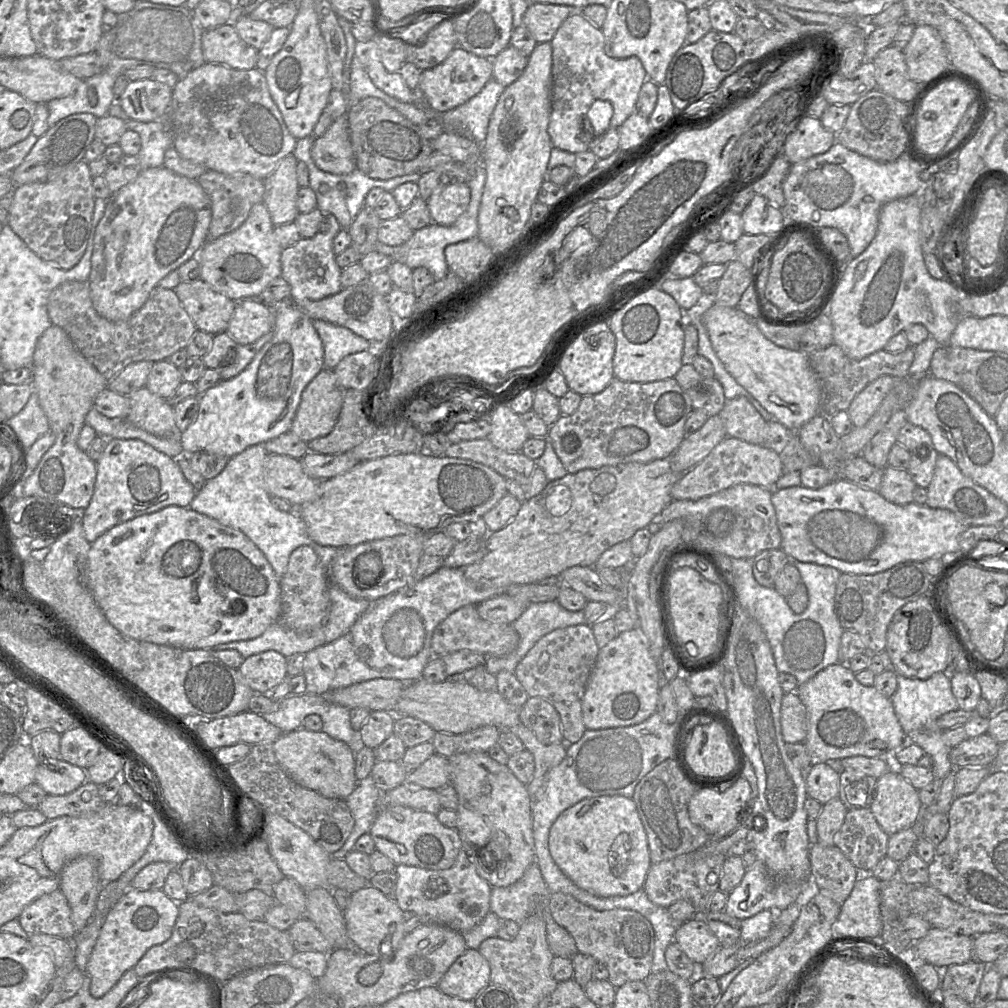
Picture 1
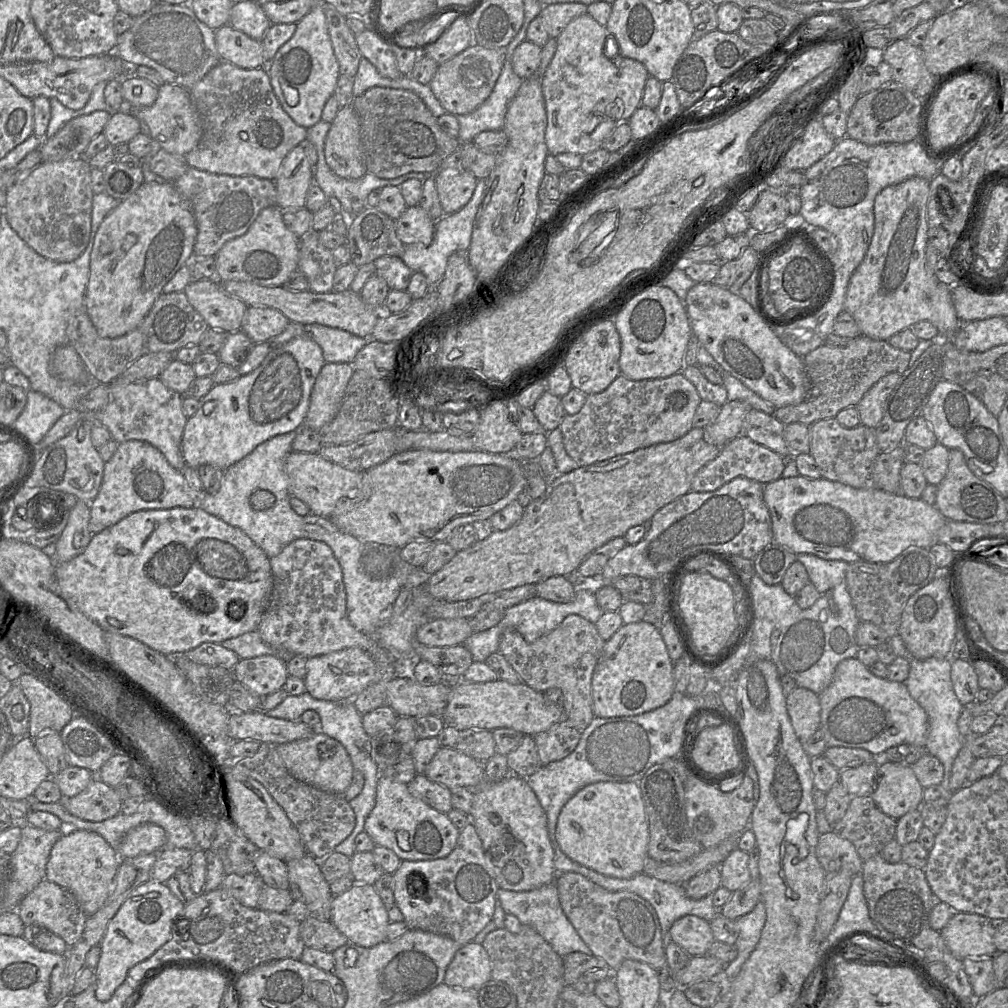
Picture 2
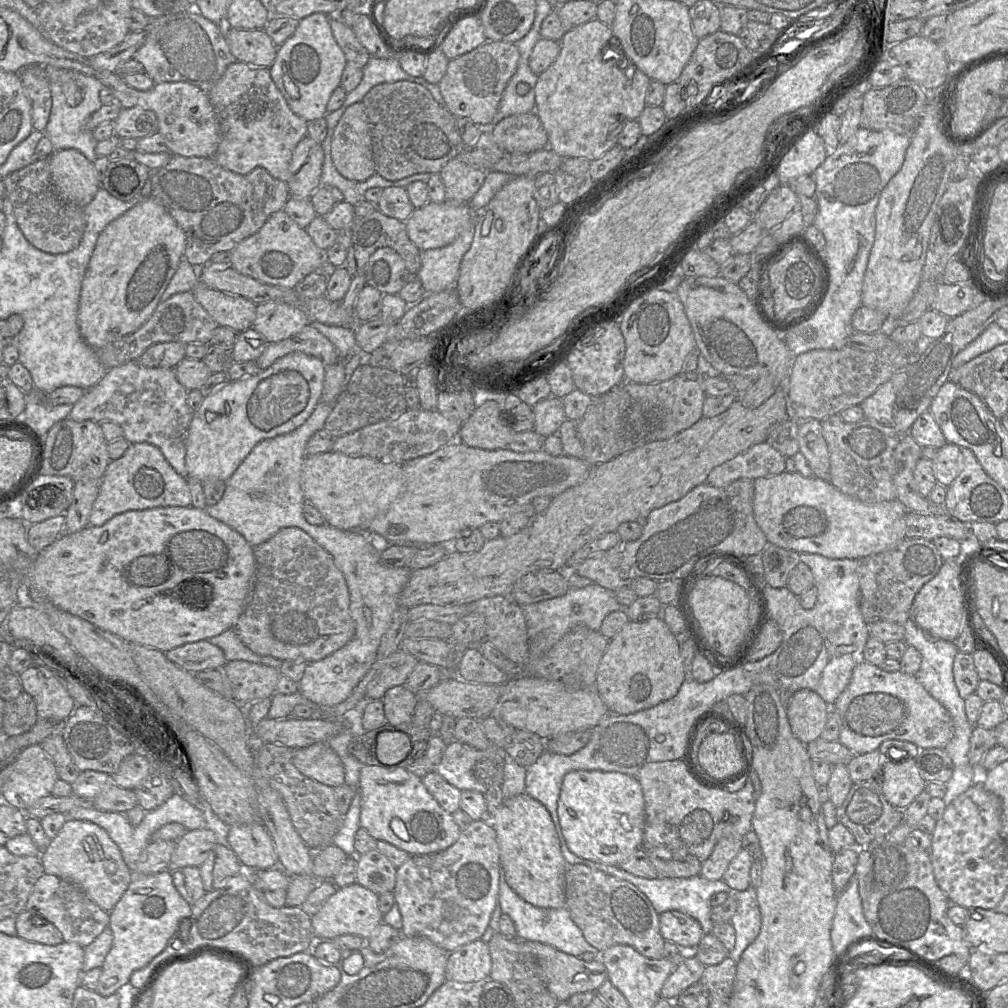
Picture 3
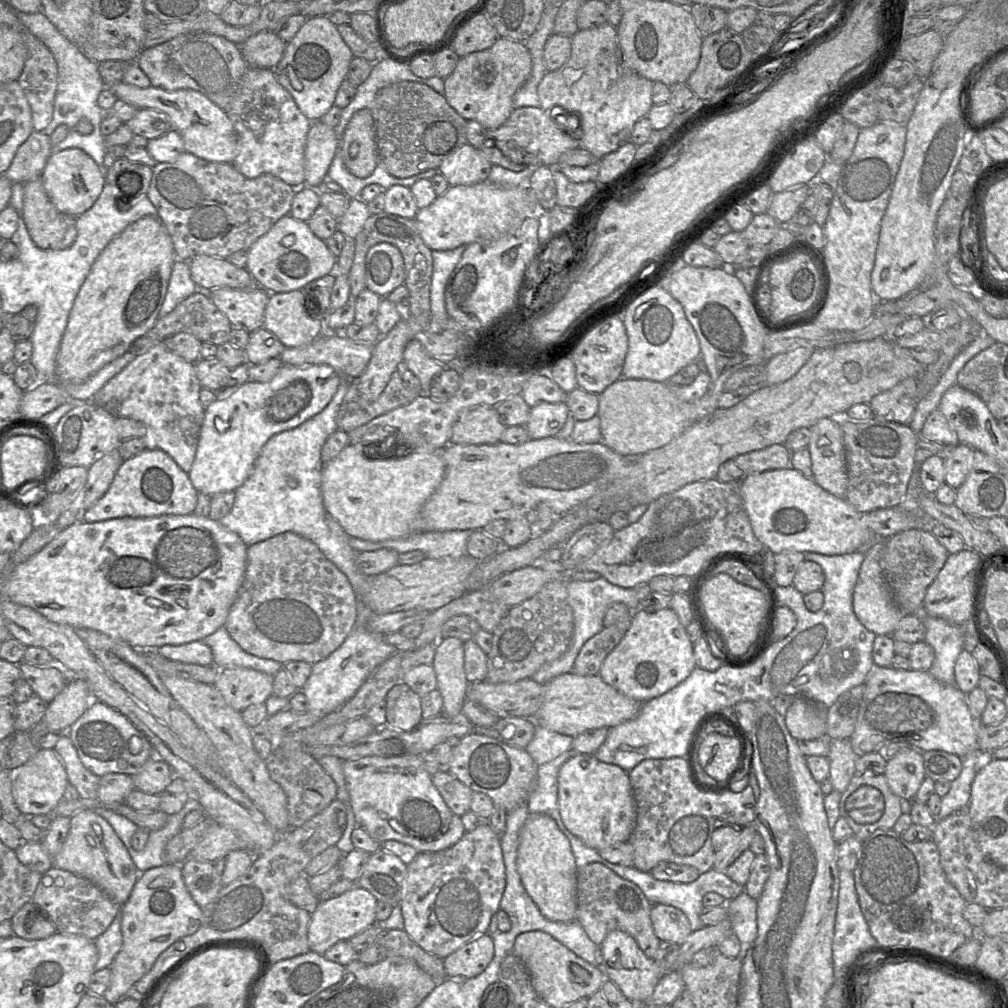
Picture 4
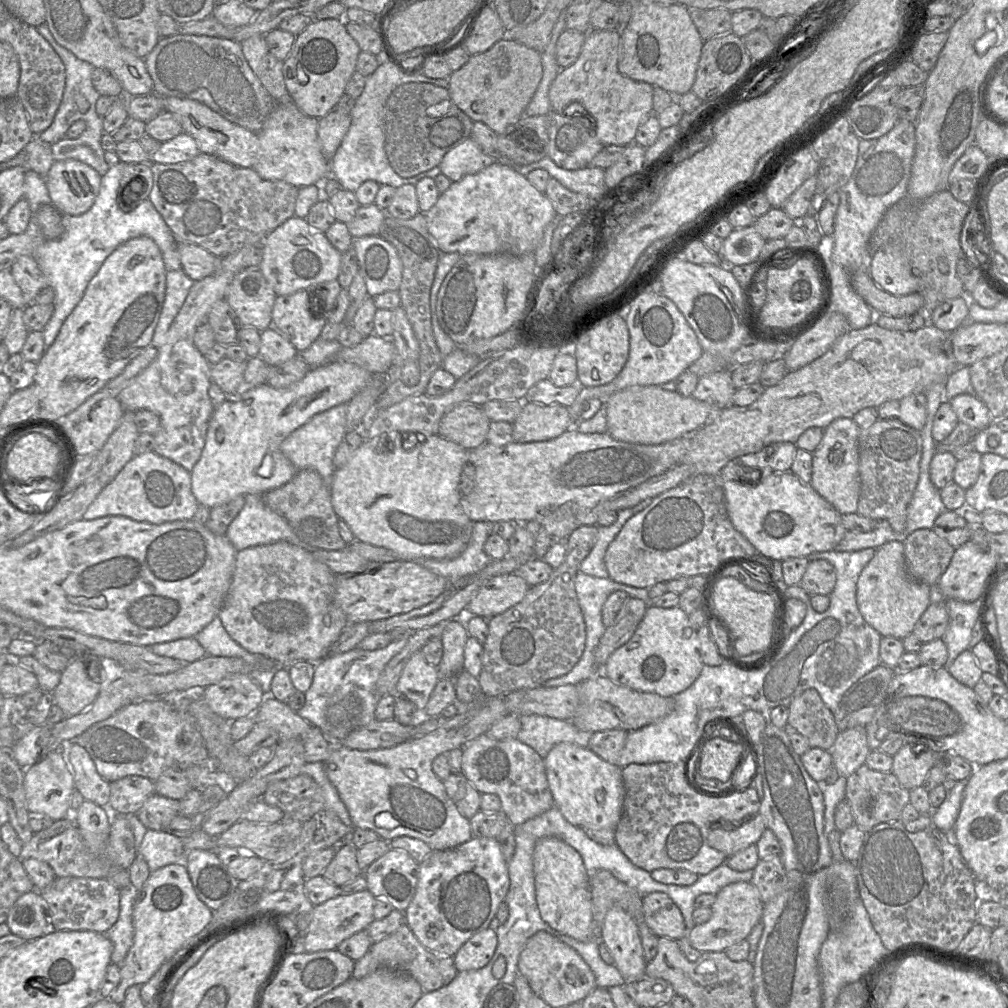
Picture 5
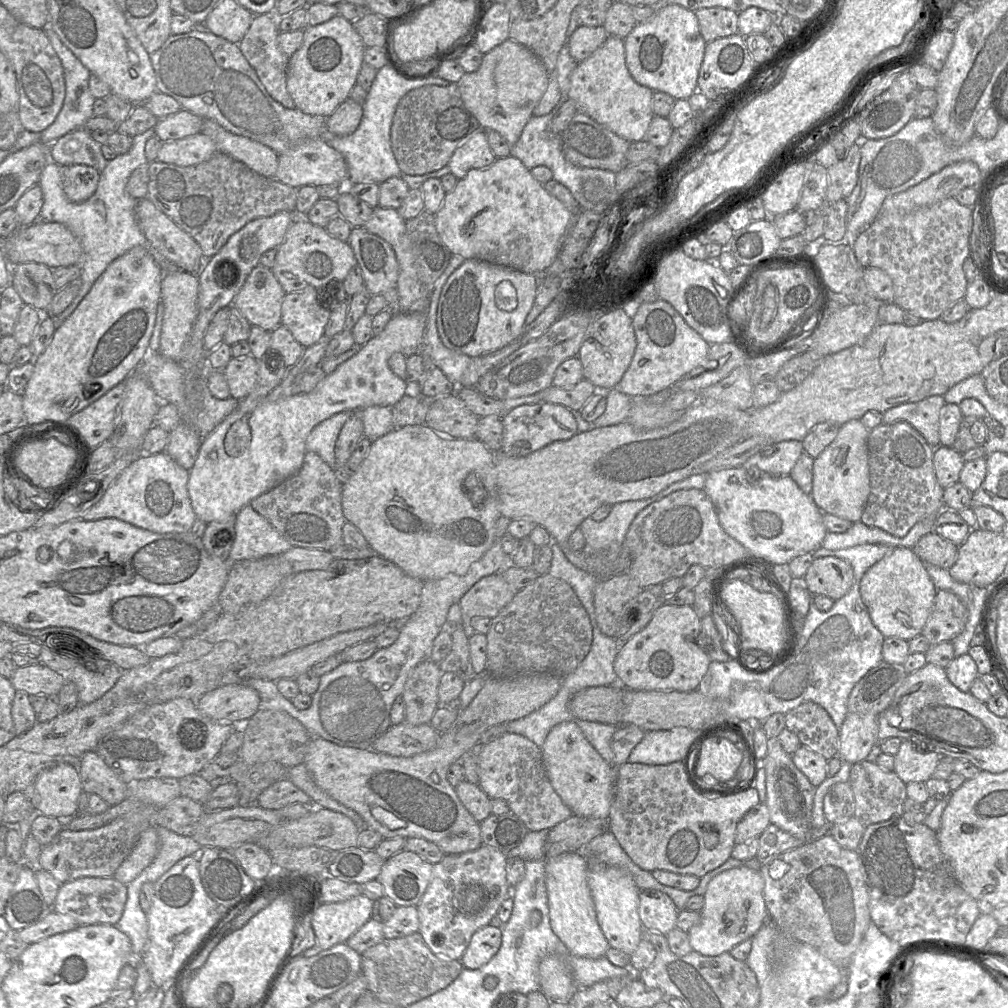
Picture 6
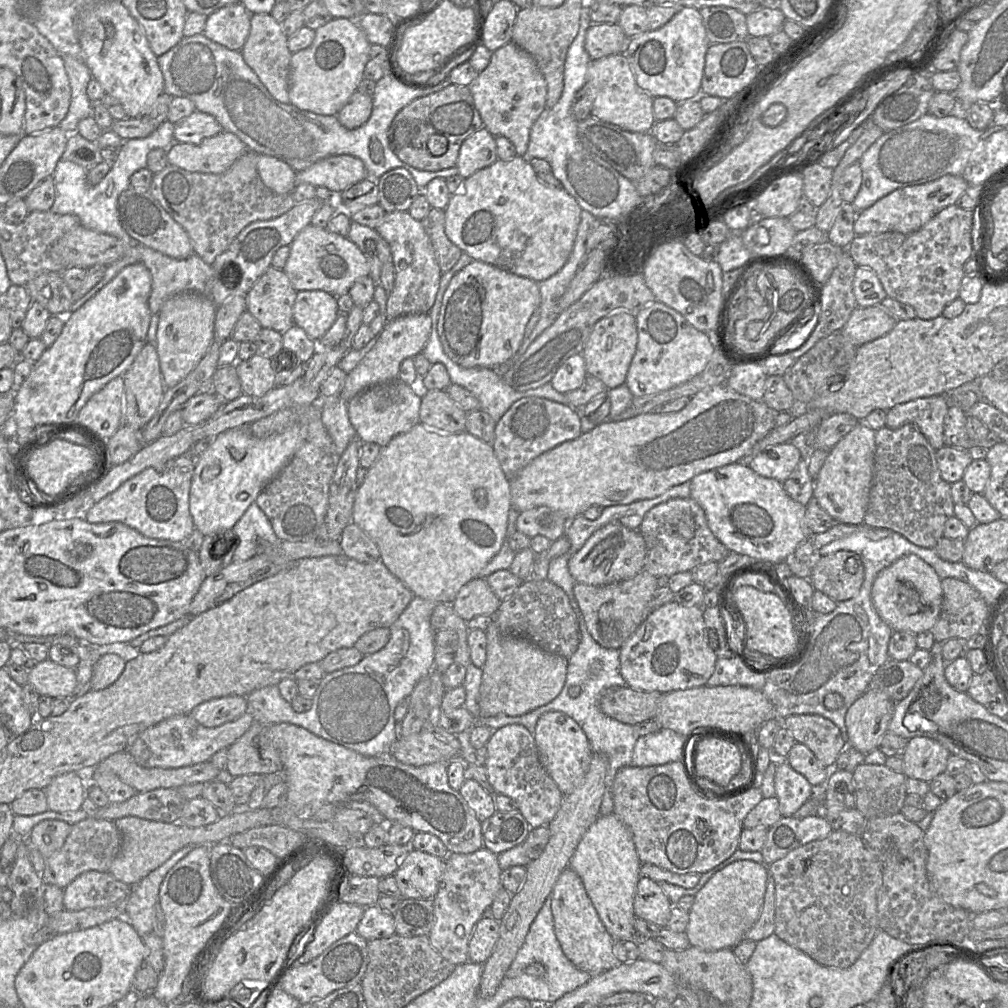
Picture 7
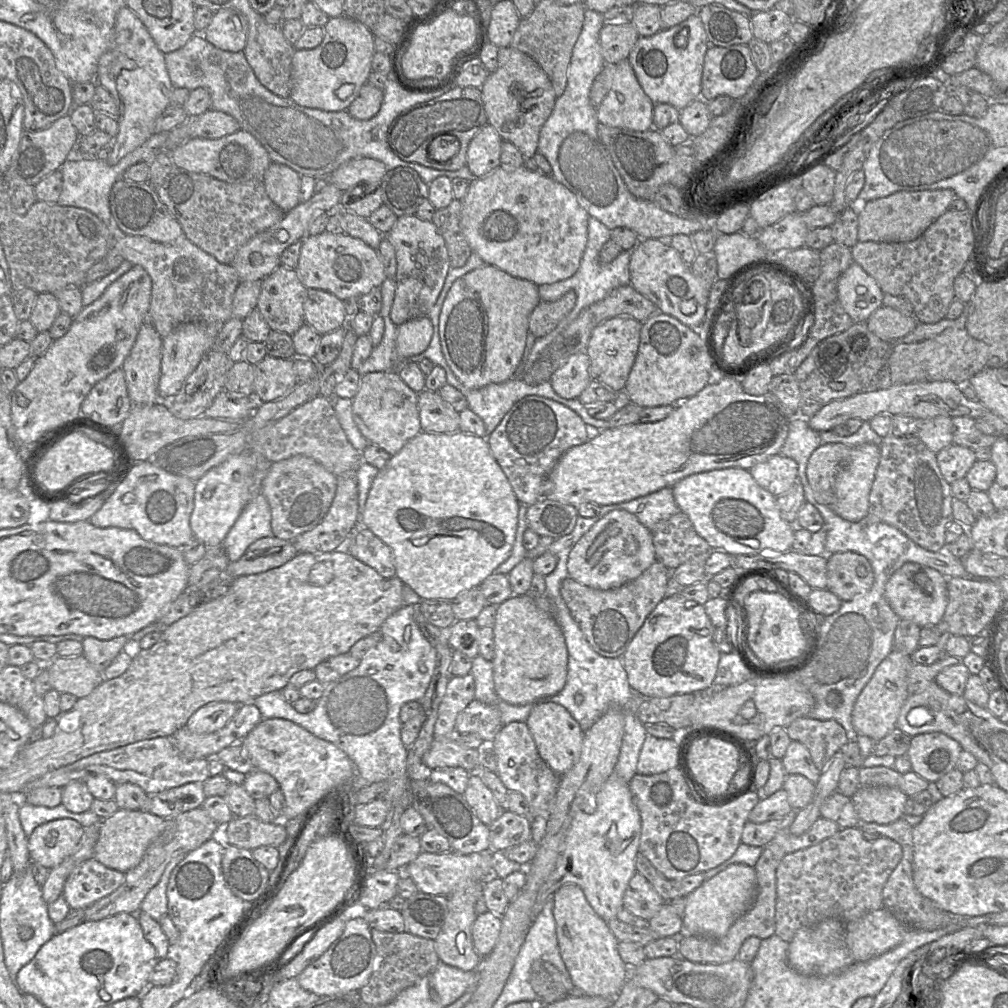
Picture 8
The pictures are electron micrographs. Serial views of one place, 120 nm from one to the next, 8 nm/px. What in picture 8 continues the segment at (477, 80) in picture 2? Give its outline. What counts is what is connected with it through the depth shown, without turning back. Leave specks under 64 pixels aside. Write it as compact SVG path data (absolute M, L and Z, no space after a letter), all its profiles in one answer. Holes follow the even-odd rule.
M508 47L498 49L497 68L480 87L490 124L502 140L512 143L525 159L537 152L539 133L550 116L557 97L552 83L540 65L523 52Z

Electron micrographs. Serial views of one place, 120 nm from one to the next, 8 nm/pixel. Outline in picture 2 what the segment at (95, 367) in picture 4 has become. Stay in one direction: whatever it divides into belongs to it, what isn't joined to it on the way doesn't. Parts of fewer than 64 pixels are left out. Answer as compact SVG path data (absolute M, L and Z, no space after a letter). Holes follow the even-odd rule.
M144 182L131 196L120 201L101 222L90 255L90 273L85 292L85 310L101 337L117 338L144 320L163 287L193 256L197 227L188 208L172 182Z

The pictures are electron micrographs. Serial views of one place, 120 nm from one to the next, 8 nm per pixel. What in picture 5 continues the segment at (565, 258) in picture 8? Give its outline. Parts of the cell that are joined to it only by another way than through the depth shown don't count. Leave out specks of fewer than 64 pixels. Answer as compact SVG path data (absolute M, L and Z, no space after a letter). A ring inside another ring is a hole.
M494 161L481 171L452 182L425 214L427 228L440 253L509 254L534 252L545 227L556 217L552 202L526 176Z

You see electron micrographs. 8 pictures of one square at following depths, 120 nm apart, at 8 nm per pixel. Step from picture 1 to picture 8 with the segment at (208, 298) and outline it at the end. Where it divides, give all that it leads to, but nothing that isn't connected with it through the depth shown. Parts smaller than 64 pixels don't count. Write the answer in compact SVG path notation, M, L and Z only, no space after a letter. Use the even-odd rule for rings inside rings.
M279 265L262 280L256 308L271 330L292 336L306 323L303 305L307 290L295 269Z

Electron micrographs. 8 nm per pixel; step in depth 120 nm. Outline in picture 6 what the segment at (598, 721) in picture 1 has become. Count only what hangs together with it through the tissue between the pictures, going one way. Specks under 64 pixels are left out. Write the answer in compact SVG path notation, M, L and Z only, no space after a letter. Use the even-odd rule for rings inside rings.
M662 604L642 630L619 644L613 663L618 683L624 688L640 691L697 690L711 662L696 642L700 631L701 618L692 605Z

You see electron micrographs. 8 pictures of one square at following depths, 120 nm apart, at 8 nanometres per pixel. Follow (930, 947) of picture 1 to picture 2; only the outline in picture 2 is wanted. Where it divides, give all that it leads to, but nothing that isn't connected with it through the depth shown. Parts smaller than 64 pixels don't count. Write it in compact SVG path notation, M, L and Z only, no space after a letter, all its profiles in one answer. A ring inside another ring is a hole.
M955 913L940 933L959 959L991 959L998 952L993 939L995 922L979 914Z

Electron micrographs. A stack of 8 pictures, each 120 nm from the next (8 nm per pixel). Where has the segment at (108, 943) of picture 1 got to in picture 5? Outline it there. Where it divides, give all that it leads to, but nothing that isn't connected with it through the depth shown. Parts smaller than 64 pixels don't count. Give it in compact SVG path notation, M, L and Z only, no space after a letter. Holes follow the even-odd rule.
M171 864L151 872L141 891L137 891L136 902L133 908L133 945L123 963L116 964L121 966L121 980L108 999L121 1005L125 1000L127 990L131 986L147 983L164 962L172 958L181 949L186 948L189 940L200 934L207 927L212 920L212 916L213 911L198 898L188 870L184 865Z

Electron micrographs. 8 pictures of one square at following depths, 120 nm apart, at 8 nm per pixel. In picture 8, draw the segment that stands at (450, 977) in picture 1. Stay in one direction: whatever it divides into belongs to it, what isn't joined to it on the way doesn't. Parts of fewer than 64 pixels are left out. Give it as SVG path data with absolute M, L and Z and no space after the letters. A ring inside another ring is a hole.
M491 911L477 915L471 932L472 941L480 957L487 957L494 949L502 927L502 916Z

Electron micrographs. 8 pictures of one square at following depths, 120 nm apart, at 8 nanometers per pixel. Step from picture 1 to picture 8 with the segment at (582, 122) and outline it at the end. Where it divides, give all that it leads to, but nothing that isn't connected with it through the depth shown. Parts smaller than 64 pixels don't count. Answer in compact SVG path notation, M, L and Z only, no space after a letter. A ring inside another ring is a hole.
M628 59L615 64L610 89L596 108L598 122L609 127L646 131L653 128L653 108L653 102L640 86Z

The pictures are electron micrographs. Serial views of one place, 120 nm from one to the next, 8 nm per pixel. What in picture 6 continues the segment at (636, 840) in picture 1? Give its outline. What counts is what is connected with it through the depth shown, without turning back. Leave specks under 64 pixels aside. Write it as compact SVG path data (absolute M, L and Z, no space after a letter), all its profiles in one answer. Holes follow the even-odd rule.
M574 721L555 725L541 747L547 777L573 815L607 820L614 798L616 769L593 748Z

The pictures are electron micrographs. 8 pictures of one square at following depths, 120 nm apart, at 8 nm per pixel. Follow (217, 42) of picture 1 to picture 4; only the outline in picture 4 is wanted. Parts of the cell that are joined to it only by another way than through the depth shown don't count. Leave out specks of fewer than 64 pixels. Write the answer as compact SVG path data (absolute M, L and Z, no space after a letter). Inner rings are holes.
M262 31L239 46L249 67L274 69L283 57L286 45L272 31Z

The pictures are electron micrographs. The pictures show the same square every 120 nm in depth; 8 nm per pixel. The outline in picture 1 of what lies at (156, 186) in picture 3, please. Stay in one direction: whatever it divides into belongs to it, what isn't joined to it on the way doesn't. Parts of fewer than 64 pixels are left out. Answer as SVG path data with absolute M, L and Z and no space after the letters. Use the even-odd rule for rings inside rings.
M207 170L196 180L211 201L212 217L208 240L216 239L239 228L247 219L252 206L263 202L264 181L250 174L224 174Z

